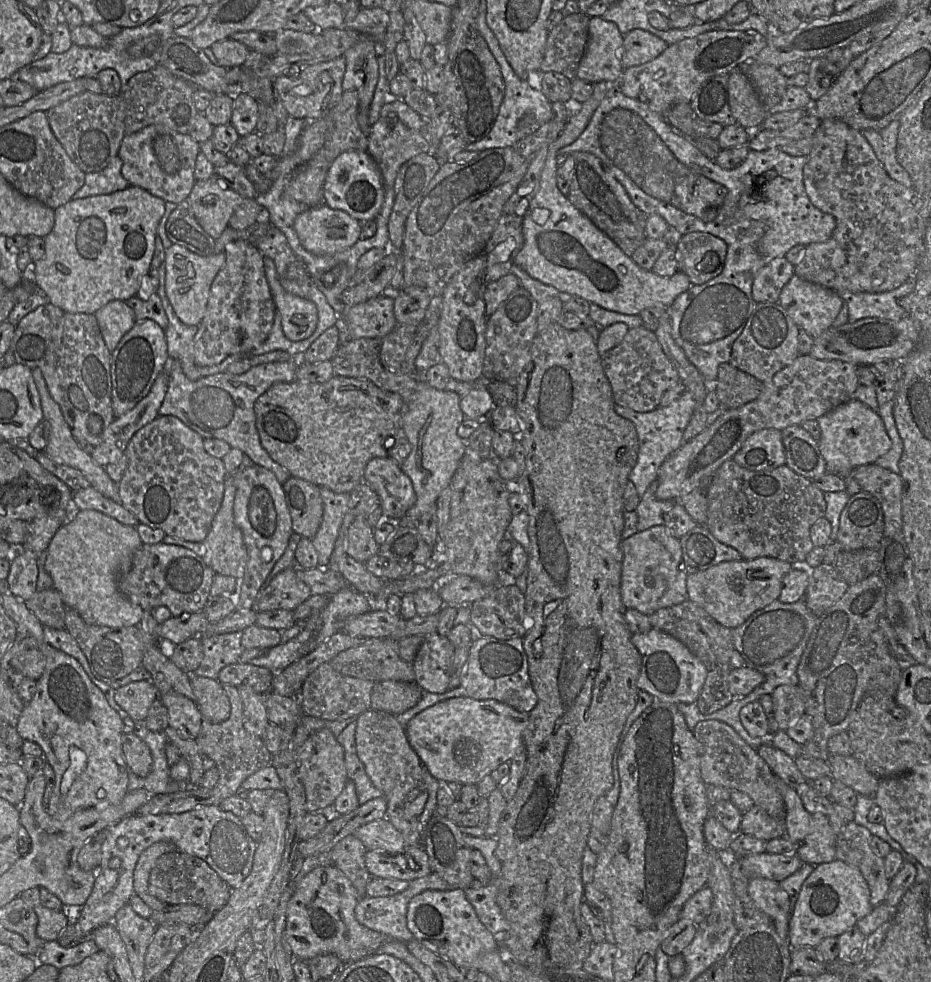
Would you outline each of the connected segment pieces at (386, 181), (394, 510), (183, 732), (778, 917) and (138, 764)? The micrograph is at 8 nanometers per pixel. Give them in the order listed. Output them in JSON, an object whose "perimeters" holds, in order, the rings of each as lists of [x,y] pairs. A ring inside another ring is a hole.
{"perimeters":[[[[380,117],[371,126],[367,134],[366,152],[377,165],[383,185],[383,193],[387,187],[393,186],[400,167],[412,157],[421,153],[432,154],[432,144],[425,133],[413,130],[398,119]]],[[[390,457],[370,460],[364,481],[377,493],[387,520],[399,521],[415,504],[416,494],[411,479]]],[[[159,692],[158,697],[167,708],[169,727],[184,739],[196,740],[202,725],[202,715],[196,703],[175,692]]],[[[765,878],[750,880],[748,893],[755,905],[774,922],[782,939],[789,940],[790,897],[779,882]]],[[[123,733],[122,753],[129,771],[145,778],[152,770],[153,760],[149,747],[134,733]]]]}

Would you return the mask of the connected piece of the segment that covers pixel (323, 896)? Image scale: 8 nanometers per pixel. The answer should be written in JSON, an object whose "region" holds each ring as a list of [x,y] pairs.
{"region":[[[334,865],[321,866],[296,885],[286,909],[284,936],[296,959],[309,960],[334,954],[343,963],[353,963],[376,953],[389,938],[360,924],[355,917],[358,895],[350,880]]]}

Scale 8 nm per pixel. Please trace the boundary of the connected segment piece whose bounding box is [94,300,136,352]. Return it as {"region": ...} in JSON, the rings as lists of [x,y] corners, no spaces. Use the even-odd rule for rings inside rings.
{"region":[[[113,300],[95,312],[103,339],[112,352],[136,323],[135,312],[123,300]]]}

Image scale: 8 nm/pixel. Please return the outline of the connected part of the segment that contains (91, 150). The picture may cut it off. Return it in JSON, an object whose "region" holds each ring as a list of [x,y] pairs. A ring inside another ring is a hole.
{"region":[[[85,91],[46,111],[52,132],[71,160],[86,174],[104,170],[118,156],[125,134],[125,102],[121,95]]]}

